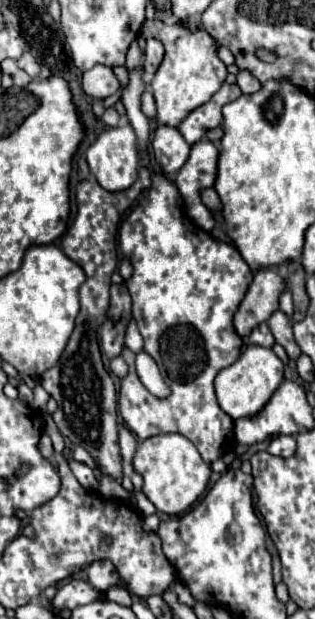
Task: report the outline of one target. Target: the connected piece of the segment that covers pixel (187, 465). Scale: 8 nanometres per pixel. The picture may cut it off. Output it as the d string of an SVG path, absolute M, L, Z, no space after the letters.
M160 434L138 444L134 456L134 470L142 474L142 492L150 498L158 512L176 516L188 510L206 490L208 478L212 474L210 466L200 458L196 446L180 434Z

